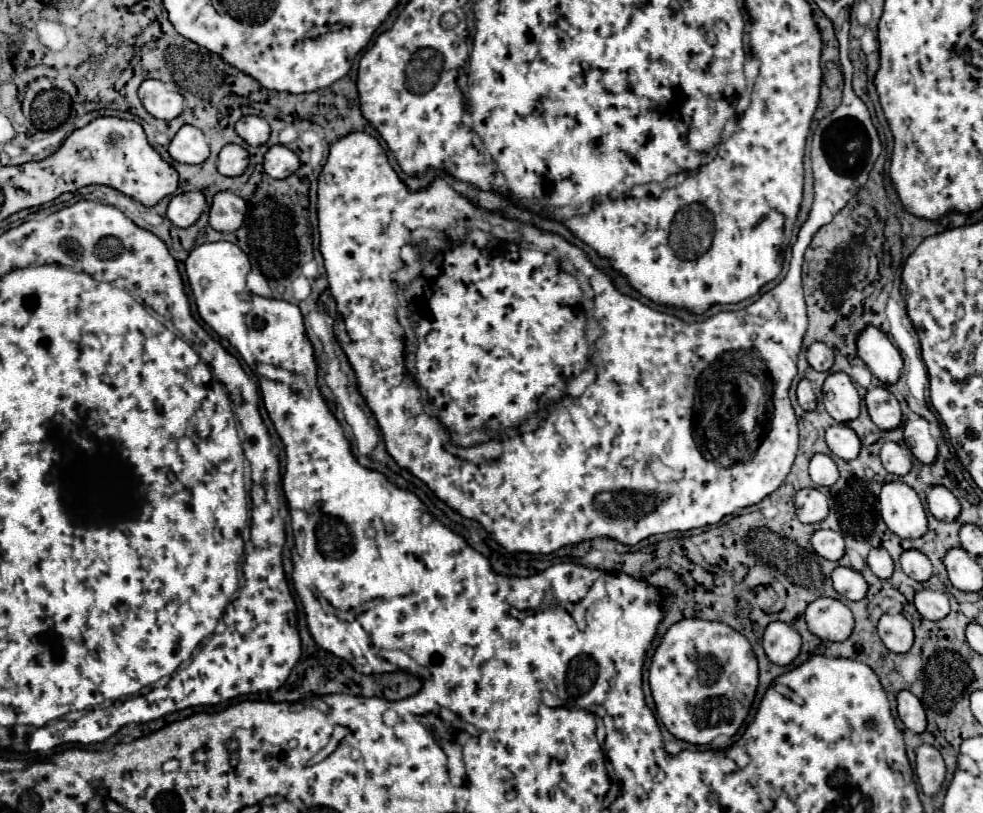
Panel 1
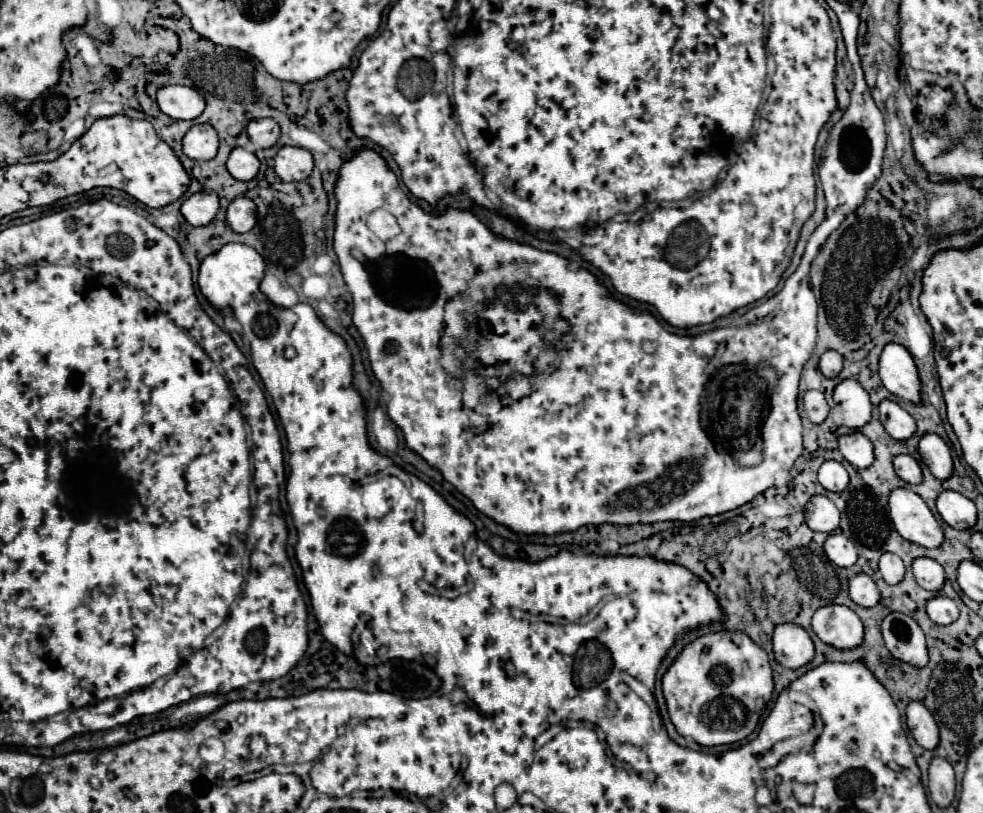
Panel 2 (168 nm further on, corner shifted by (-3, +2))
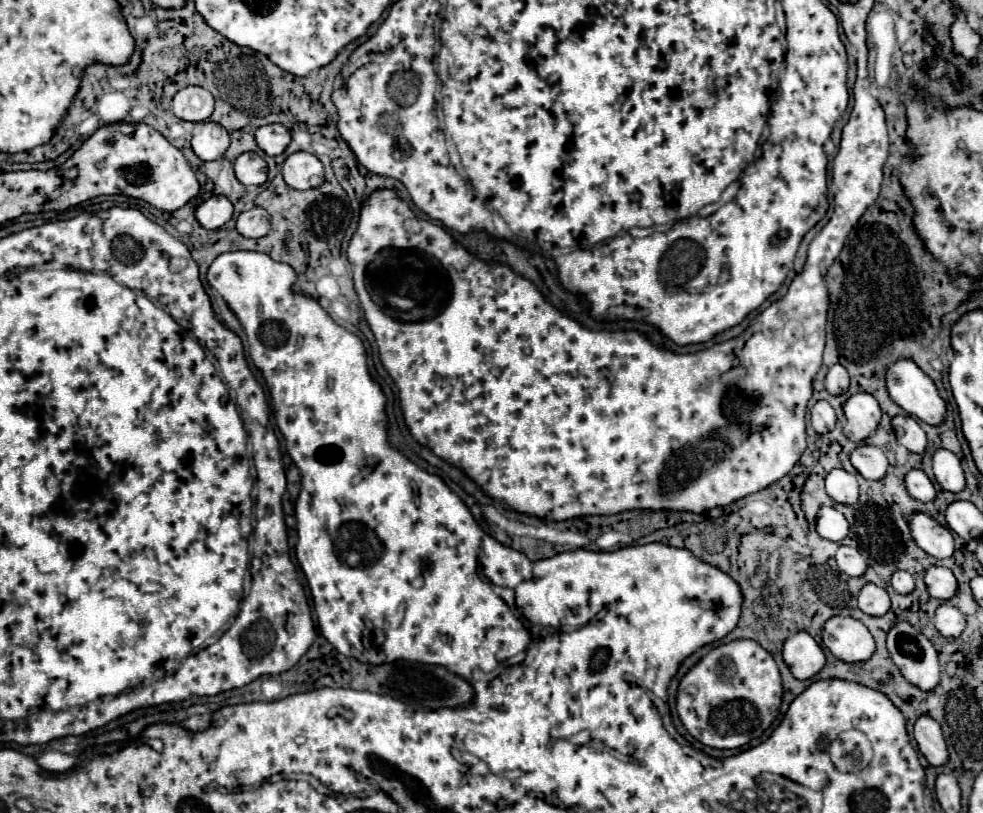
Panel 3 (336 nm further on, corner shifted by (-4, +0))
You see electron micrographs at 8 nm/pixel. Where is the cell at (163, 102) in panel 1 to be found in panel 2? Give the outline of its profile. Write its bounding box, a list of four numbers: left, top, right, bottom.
[156,86,206,120]

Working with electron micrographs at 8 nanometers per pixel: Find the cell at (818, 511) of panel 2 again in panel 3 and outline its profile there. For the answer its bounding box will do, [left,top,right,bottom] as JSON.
[817,506,849,542]

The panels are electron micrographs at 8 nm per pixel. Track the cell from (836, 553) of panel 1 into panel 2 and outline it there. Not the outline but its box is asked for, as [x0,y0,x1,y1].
[824,534,858,566]

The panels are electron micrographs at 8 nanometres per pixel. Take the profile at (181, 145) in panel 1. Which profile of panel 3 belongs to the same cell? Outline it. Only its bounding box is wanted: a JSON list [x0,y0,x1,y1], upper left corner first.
[191,122,229,162]

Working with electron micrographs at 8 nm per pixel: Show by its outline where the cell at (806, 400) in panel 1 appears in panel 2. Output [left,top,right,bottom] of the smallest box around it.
[804,390,828,422]

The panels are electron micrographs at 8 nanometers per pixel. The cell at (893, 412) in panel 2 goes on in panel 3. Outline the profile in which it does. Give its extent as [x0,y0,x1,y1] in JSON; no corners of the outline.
[893,416,927,454]

